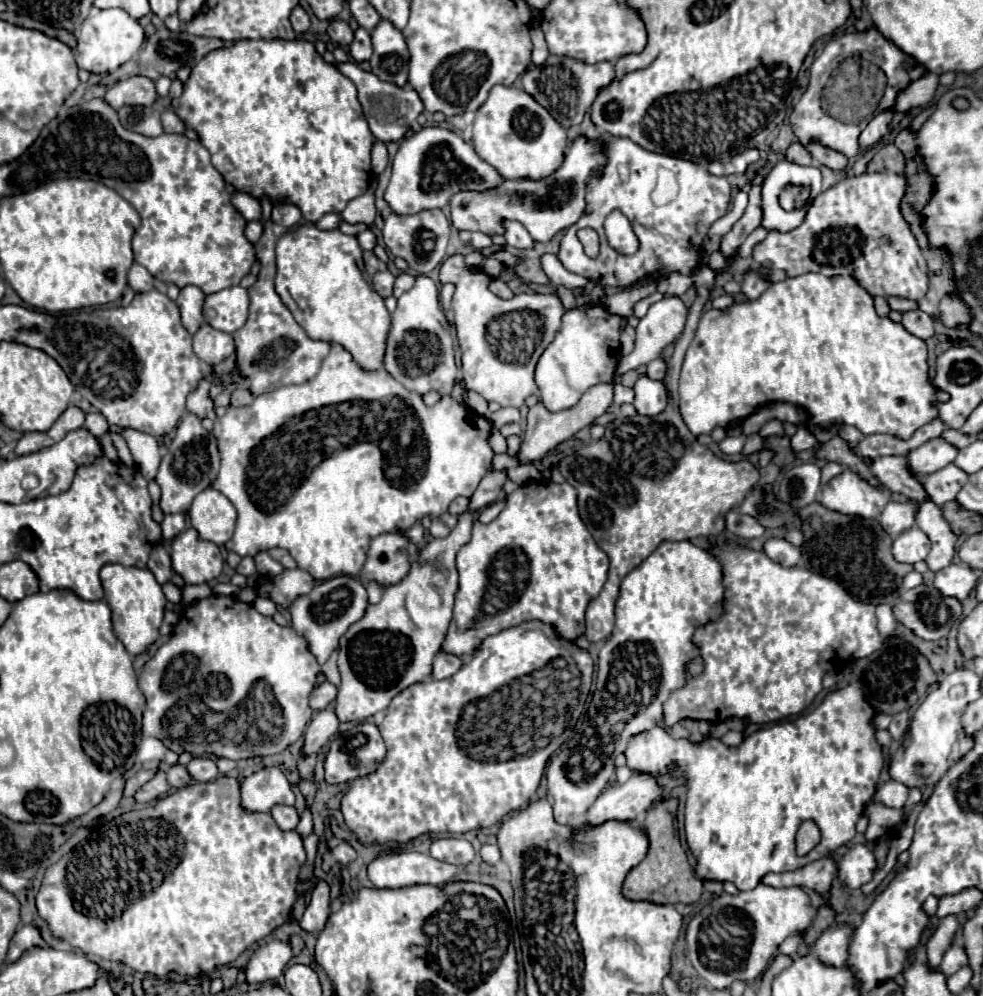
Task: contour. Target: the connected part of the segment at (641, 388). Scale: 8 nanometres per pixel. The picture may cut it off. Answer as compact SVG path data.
M640 376L636 386L636 400L634 400L634 408L638 414L642 416L658 416L664 408L666 408L666 388L662 382L658 380L648 380L648 376Z

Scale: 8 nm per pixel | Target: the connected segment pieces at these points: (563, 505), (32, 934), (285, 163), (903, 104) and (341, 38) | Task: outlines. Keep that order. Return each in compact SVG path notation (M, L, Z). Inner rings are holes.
M538 480L538 482L530 482L526 486L520 486L518 490L514 490L512 494L506 496L506 506L504 510L498 514L498 518L494 518L490 524L482 524L482 522L474 522L474 530L472 530L472 538L468 544L464 544L456 556L456 566L458 566L458 572L460 572L460 588L458 588L458 594L456 594L456 604L454 604L454 618L452 618L452 624L448 628L448 636L444 640L444 652L450 652L450 654L456 654L460 658L470 658L482 644L484 638L492 636L492 634L498 634L506 628L512 628L512 626L518 626L522 622L528 622L528 620L542 620L542 622L548 622L552 626L556 626L556 630L566 638L566 640L576 640L580 634L584 634L584 612L586 612L586 606L592 598L596 598L600 594L600 590L604 588L606 584L606 578L608 578L608 556L596 546L596 542L592 540L592 534L586 530L584 522L580 520L580 514L578 514L578 504L576 504L576 490L568 484L568 482L562 482L562 484L556 484L552 480Z
M22 924L22 926L18 926L18 930L16 930L16 934L14 934L12 942L10 942L10 950L8 950L8 956L6 956L6 964L16 962L26 950L36 948L36 946L40 946L40 948L48 946L46 940L42 938L40 930L34 924Z
M296 38L296 40L238 40L232 46L212 50L208 56L204 56L192 68L190 78L184 82L184 92L180 98L172 100L172 108L180 116L180 120L198 134L200 142L216 158L216 170L224 176L225 182L228 184L236 182L236 190L246 192L258 200L262 200L266 196L270 202L282 200L286 204L294 204L300 208L302 216L308 222L318 222L330 210L342 212L350 200L364 194L368 190L370 176L372 176L370 152L372 152L376 138L372 136L368 122L364 120L364 112L362 112L358 96L356 96L356 86L346 76L342 76L342 74L338 76L338 74L340 74L338 68L324 62L324 58L314 50L314 44L310 44L308 40L300 40L300 38Z
M926 72L920 80L912 82L904 92L900 92L894 108L898 112L908 112L910 108L926 106L934 98L936 88L938 88L938 76L932 72Z
M332 20L328 26L328 36L332 42L336 42L340 46L350 46L354 40L354 32L350 30L350 26L344 20Z

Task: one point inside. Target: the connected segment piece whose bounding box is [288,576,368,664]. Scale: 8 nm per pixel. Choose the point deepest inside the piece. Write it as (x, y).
(322, 617)

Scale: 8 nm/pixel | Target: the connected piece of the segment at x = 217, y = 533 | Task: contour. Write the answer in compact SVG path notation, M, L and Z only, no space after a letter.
M206 488L194 498L188 514L190 524L198 532L200 540L220 546L226 544L234 534L236 508L222 492L214 488Z

